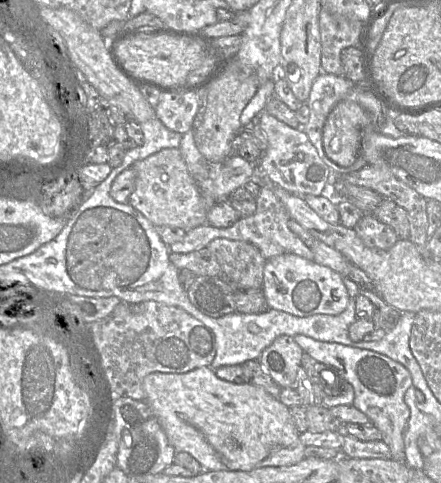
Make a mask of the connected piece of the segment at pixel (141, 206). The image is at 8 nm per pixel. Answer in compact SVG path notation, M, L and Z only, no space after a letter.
M165 148L149 157L136 161L135 187L128 203L154 226L170 226L188 232L207 223L206 204L190 175L179 148Z

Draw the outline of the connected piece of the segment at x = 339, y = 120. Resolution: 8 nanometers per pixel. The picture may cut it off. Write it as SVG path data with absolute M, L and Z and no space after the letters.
M343 100L329 113L322 140L326 155L342 167L355 163L359 129L367 120L366 111L355 101Z

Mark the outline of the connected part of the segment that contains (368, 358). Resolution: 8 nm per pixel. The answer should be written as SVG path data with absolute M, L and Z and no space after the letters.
M301 334L293 338L305 353L326 365L343 382L353 387L353 406L367 415L370 422L382 433L382 441L389 446L392 460L404 461L404 433L410 417L404 394L412 385L409 370L399 362L371 350L322 342Z

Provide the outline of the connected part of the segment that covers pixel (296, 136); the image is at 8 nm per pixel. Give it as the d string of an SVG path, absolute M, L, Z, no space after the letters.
M265 110L259 115L259 126L267 137L268 147L262 153L262 157L257 164L254 164L256 170L265 178L297 196L320 196L327 184L330 196L336 198L334 192L335 174L321 159L315 146L301 127L292 128Z

